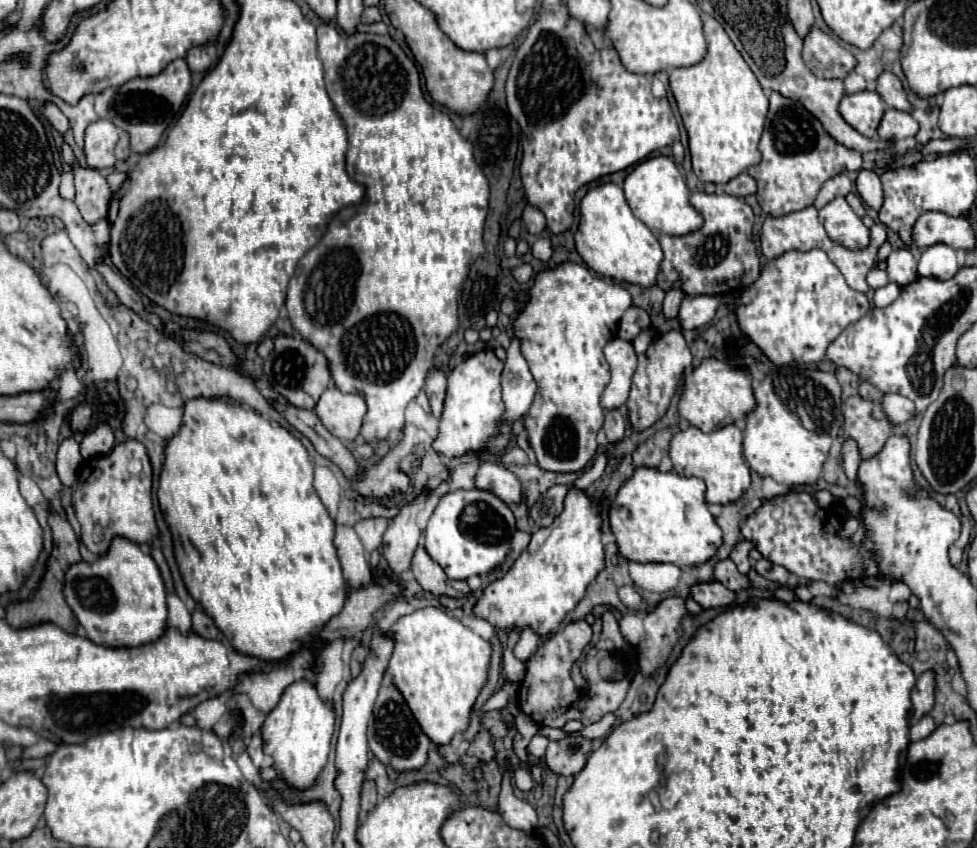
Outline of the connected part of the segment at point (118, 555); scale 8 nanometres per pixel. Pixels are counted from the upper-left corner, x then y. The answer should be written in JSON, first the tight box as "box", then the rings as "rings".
{"box":[64,536,166,646],"rings":[[[116,536],[110,542],[110,548],[104,556],[98,556],[98,560],[92,562],[78,562],[72,564],[66,570],[64,576],[64,598],[68,606],[72,608],[74,616],[82,624],[86,636],[94,640],[96,644],[106,644],[106,646],[142,646],[158,640],[166,628],[166,588],[160,576],[160,570],[156,562],[152,560],[150,554],[144,554],[138,544],[132,540],[126,540],[122,536]]]}

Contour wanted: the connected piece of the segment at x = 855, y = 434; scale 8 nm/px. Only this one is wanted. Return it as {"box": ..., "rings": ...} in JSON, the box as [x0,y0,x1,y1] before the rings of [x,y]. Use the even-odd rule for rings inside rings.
{"box":[842,396,892,460],"rings":[[[850,396],[846,400],[842,432],[842,440],[852,438],[858,444],[862,460],[876,456],[892,434],[880,404],[862,396]]]}

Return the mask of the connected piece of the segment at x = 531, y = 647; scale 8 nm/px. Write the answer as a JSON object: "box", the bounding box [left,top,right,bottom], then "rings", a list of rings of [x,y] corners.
{"box":[514,630,540,660],"rings":[[[524,630],[524,634],[520,636],[518,644],[514,646],[514,654],[520,658],[520,660],[526,660],[528,656],[532,656],[536,652],[536,648],[540,646],[536,634],[532,630]]]}

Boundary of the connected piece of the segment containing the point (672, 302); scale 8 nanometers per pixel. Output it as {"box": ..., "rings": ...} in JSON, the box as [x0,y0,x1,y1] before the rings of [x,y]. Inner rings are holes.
{"box":[662,290,684,318],"rings":[[[670,290],[670,292],[666,292],[664,304],[662,304],[662,314],[664,314],[664,318],[676,318],[678,306],[680,306],[682,298],[684,298],[684,296],[682,296],[680,290]]]}

